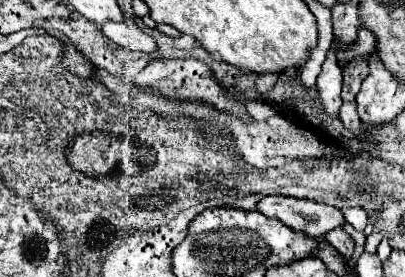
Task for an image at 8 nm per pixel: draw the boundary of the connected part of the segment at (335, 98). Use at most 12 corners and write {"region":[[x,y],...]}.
{"region":[[329,49],[317,87],[325,111],[337,115],[343,77],[335,49]]}

